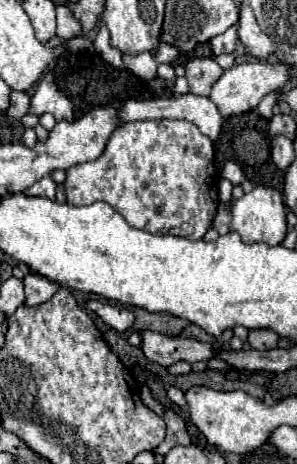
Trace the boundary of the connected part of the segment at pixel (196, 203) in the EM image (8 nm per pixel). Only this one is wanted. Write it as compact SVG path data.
M185 120L130 121L118 127L104 153L90 163L74 165L66 171L66 197L72 205L92 205L94 201L110 203L132 227L156 235L178 235L202 239L218 209L218 177L214 167L212 141Z

